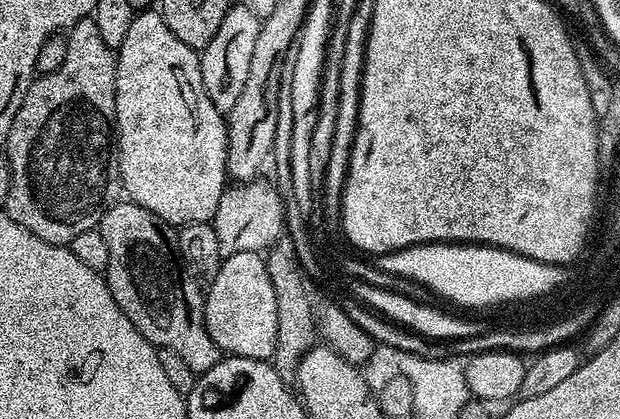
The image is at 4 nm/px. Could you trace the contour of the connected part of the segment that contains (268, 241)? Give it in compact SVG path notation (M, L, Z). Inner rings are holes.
M244 182L239 186L228 186L224 189L222 198L218 202L218 210L210 221L212 227L216 229L220 250L224 256L239 252L263 253L279 241L276 239L283 232L285 235L286 211L284 201L280 199L280 194L275 187L267 188L266 185L260 183Z

